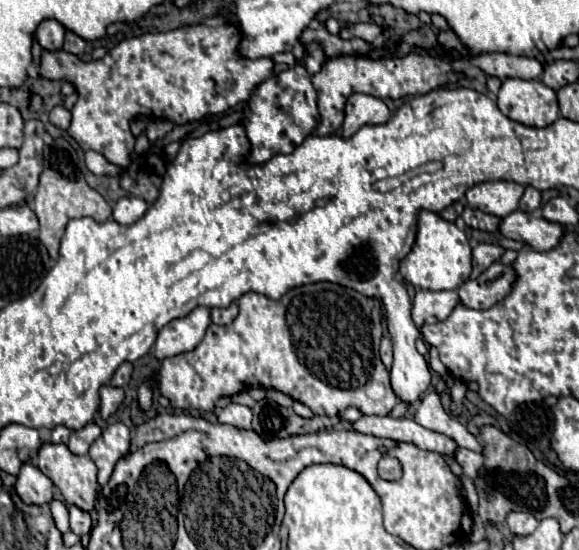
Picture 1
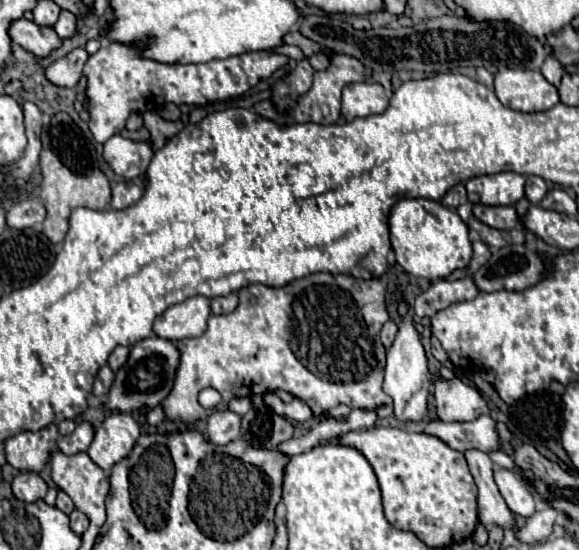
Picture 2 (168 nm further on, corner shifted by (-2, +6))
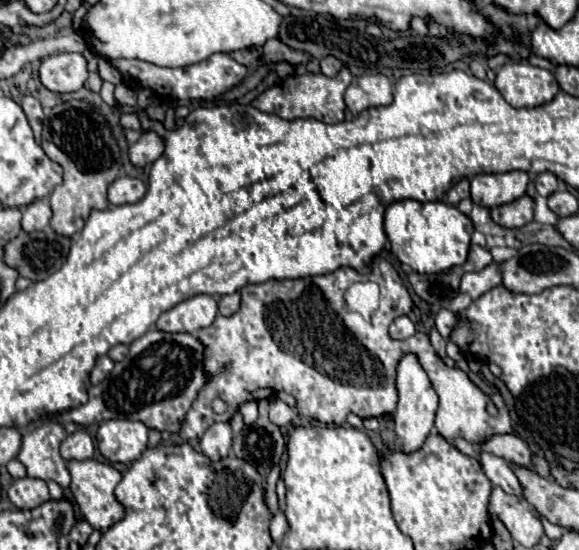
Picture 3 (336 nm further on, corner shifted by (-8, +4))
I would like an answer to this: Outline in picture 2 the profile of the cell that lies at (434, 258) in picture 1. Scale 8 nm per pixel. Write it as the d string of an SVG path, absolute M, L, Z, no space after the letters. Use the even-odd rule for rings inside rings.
M400 199L390 213L390 239L398 265L404 271L428 281L446 279L456 269L464 269L472 257L468 227L450 209L430 199Z

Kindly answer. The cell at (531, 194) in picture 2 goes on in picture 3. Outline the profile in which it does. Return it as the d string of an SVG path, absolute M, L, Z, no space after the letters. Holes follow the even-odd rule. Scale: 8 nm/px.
M540 173L536 175L536 191L542 197L548 197L558 189L558 177L554 173Z

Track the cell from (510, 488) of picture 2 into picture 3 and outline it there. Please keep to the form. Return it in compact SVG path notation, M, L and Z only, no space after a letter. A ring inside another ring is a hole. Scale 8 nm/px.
M478 451L478 463L480 463L484 475L492 481L492 485L502 487L510 495L522 497L522 487L520 487L516 475L512 473L506 459L496 457L492 453L486 453L486 451Z

